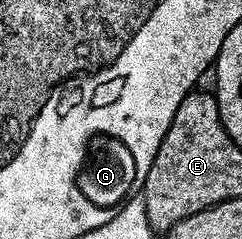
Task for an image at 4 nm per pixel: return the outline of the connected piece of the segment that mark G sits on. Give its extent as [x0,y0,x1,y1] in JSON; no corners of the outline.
[71,131,143,223]

